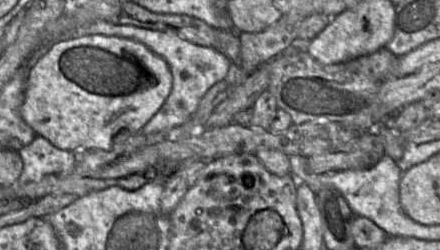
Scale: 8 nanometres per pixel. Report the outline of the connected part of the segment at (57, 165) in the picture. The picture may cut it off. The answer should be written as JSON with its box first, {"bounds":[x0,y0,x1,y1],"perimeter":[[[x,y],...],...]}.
{"bounds":[16,135,76,183],"perimeter":[[[36,135],[33,141],[18,151],[23,162],[16,183],[39,181],[49,174],[67,173],[76,165],[72,151],[55,147],[48,139]]]}

